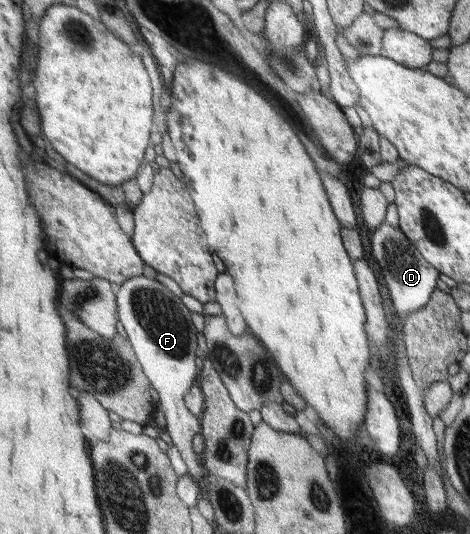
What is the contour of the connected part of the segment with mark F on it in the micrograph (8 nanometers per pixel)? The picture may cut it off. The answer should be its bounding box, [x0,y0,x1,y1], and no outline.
[114,274,206,486]

